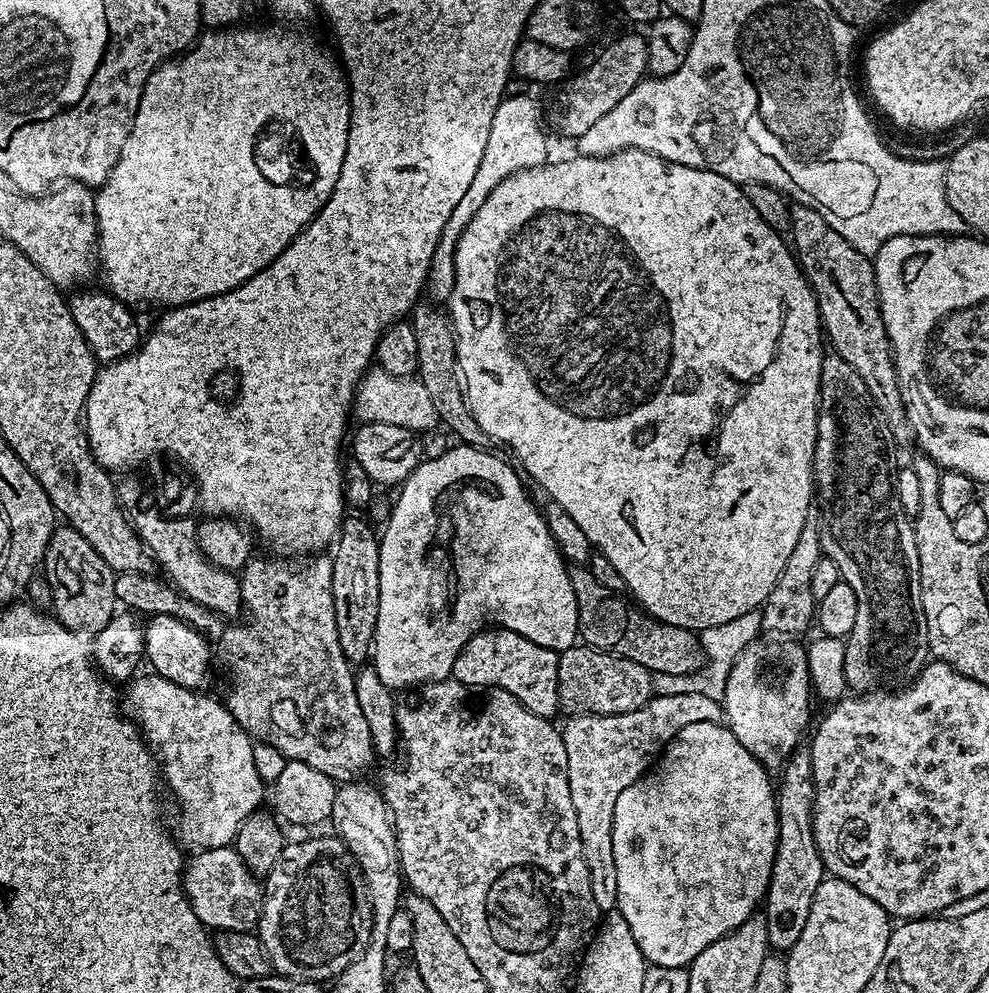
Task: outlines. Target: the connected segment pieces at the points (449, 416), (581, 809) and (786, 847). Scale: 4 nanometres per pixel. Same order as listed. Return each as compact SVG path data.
M421 302L412 309L410 323L418 338L418 378L434 401L437 417L457 436L457 441L471 444L474 448L491 449L494 444L492 436L486 434L482 426L478 426L474 414L468 408L466 389L462 383L459 360L456 357L456 334L452 330L452 322L447 311L435 304Z
M670 694L653 695L646 706L626 714L583 715L574 717L568 725L563 725L562 728L568 759L570 798L574 798L574 812L578 817L578 834L582 838L582 850L586 858L586 866L590 870L590 890L594 890L594 902L600 907L601 913L607 914L616 908L618 898L618 870L614 870L614 838L612 837L614 802L618 802L618 794L622 794L626 786L630 786L644 775L649 767L648 752L659 753L676 732L682 730L682 726L688 726L693 722L721 723L724 720L724 710L720 700L706 698L706 694Z
M797 750L784 761L779 769L780 784L775 789L776 793L776 821L778 822L778 838L776 839L776 857L774 858L774 866L770 874L770 882L768 883L768 894L762 901L762 915L766 918L766 934L768 935L768 946L772 950L787 950L794 946L794 942L798 942L798 937L802 934L802 929L806 927L806 918L810 910L810 902L814 902L814 894L818 890L820 883L826 879L826 869L822 858L818 854L818 846L814 842L814 830L812 829L812 803L814 802L814 782L812 781L812 754L808 750Z

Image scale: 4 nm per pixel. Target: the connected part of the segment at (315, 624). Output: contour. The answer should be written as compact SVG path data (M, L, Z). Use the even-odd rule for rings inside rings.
M312 554L307 558L249 559L239 573L244 599L243 611L252 619L249 628L225 627L214 644L214 660L228 671L230 714L253 741L274 746L285 758L306 762L337 782L352 782L374 761L370 730L358 706L354 668L342 654L338 642L338 622L334 622L332 558Z

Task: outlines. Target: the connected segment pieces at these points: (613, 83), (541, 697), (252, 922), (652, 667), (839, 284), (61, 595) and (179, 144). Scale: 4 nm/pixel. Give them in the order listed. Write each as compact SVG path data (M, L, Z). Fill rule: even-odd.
M628 32L625 36L617 38L613 44L604 48L604 53L585 70L584 74L576 79L564 93L556 100L552 108L552 118L556 122L556 128L564 136L579 138L603 118L610 114L638 82L645 79L648 72L648 42L643 35L636 32Z
M497 627L476 633L465 644L452 667L452 676L461 684L477 690L501 688L518 698L530 711L539 716L555 717L560 704L560 658L555 648L538 646L530 638L522 638L516 632Z
M232 846L206 848L195 853L183 869L183 892L191 915L199 920L205 929L242 930L251 932L259 925L264 901L261 881L242 862Z
M588 566L569 567L568 577L570 586L574 586L574 598L578 602L578 633L579 639L587 644L589 648L600 648L604 652L612 652L615 656L630 658L630 662L638 662L638 666L646 666L649 672L661 676L688 676L692 672L699 672L704 663L704 648L700 645L700 638L697 633L670 626L649 616L643 608L637 606L631 599L626 599L621 593L606 589L594 578L594 574Z
M796 204L791 209L790 244L812 293L816 295L820 323L831 351L846 358L846 362L858 370L862 382L866 382L866 390L870 390L897 441L904 442L910 436L908 415L900 393L892 343L882 322L873 261L854 250L854 246L850 246L850 242L846 242L846 238L842 238L842 234L838 234L822 214L818 214L818 210L804 204Z
M59 525L52 532L42 565L52 590L52 612L60 624L73 632L95 634L114 617L118 601L114 594L116 573L106 564L90 542L71 525Z
M232 26L227 30L208 30L197 39L187 55L181 54L154 69L146 86L142 90L142 98L138 102L136 117L132 123L130 134L126 138L126 146L122 146L122 154L110 172L104 184L99 185L96 198L96 247L98 264L104 268L104 280L107 291L117 300L129 306L135 304L164 304L165 309L178 308L182 304L193 304L195 300L205 300L218 294L226 294L238 286L242 286L254 274L258 274L266 266L278 258L286 250L286 246L315 218L320 207L330 198L334 186L338 182L338 174L342 170L342 158L346 158L346 142L350 130L350 114L352 102L346 73L335 59L332 60L320 48L315 48L304 36L296 32L284 32L279 36L272 28L244 28ZM268 116L288 116L288 120L296 120L300 124L300 132L304 132L304 141L308 144L308 152L312 152L312 160L316 160L316 168L320 168L320 180L316 180L316 188L312 192L288 192L288 188L272 188L256 176L256 168L252 168L252 136L256 136L256 128L268 120Z

